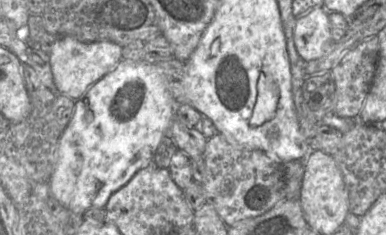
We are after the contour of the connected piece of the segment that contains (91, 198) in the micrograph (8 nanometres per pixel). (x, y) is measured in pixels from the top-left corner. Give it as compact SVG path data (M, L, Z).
M123 59L120 60L109 73L94 83L80 99L75 101L73 116L63 130L58 141L55 167L49 179L51 195L66 208L77 214L83 215L84 212L90 208L105 208L109 197L119 188L124 186L139 169L153 160L154 152L162 137L169 134L169 125L174 117L175 105L169 91L165 87L162 76L160 75L155 63L147 60L139 62L127 62Z

